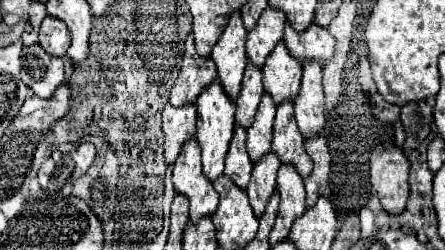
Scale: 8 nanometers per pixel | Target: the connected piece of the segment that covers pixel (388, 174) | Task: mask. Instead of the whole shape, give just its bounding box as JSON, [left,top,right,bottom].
[370,145,410,215]

